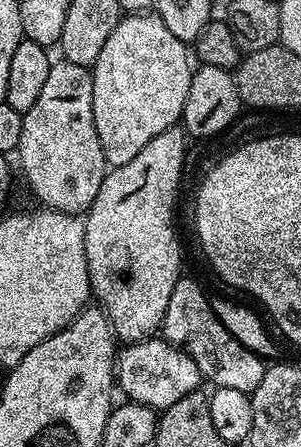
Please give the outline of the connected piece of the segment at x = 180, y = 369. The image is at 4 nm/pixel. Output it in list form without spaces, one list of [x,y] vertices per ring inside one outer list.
[[[161,336],[145,338],[143,342],[132,342],[125,347],[126,350],[116,358],[116,386],[123,390],[129,401],[140,405],[149,406],[161,412],[167,410],[180,396],[191,394],[203,385],[202,374],[196,364],[183,350],[173,346]]]

